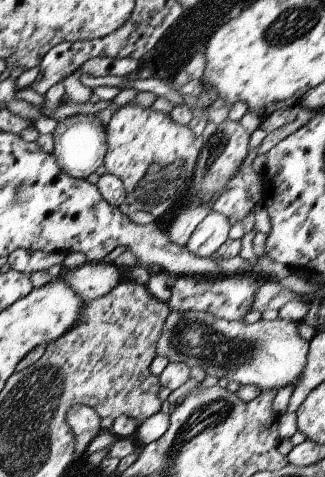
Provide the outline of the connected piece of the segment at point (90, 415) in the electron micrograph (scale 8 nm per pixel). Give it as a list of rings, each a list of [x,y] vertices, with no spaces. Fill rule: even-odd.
[[[76,404],[66,414],[66,424],[74,432],[74,461],[85,455],[88,444],[102,430],[102,417],[91,406]]]

